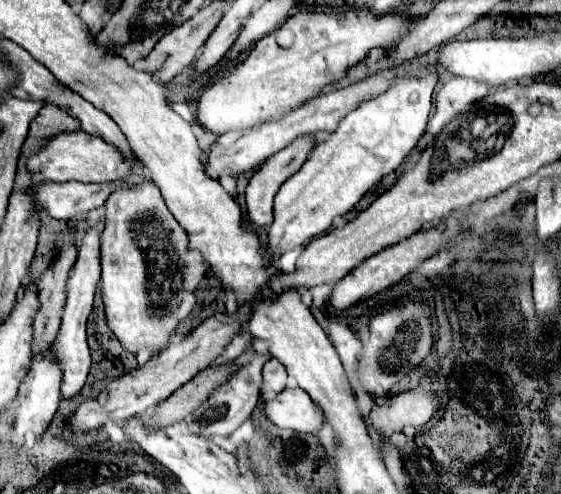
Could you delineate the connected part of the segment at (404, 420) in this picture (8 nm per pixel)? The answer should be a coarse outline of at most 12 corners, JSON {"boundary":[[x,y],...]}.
{"boundary":[[433,374],[419,388],[373,406],[371,426],[387,440],[423,428],[439,410]]}

